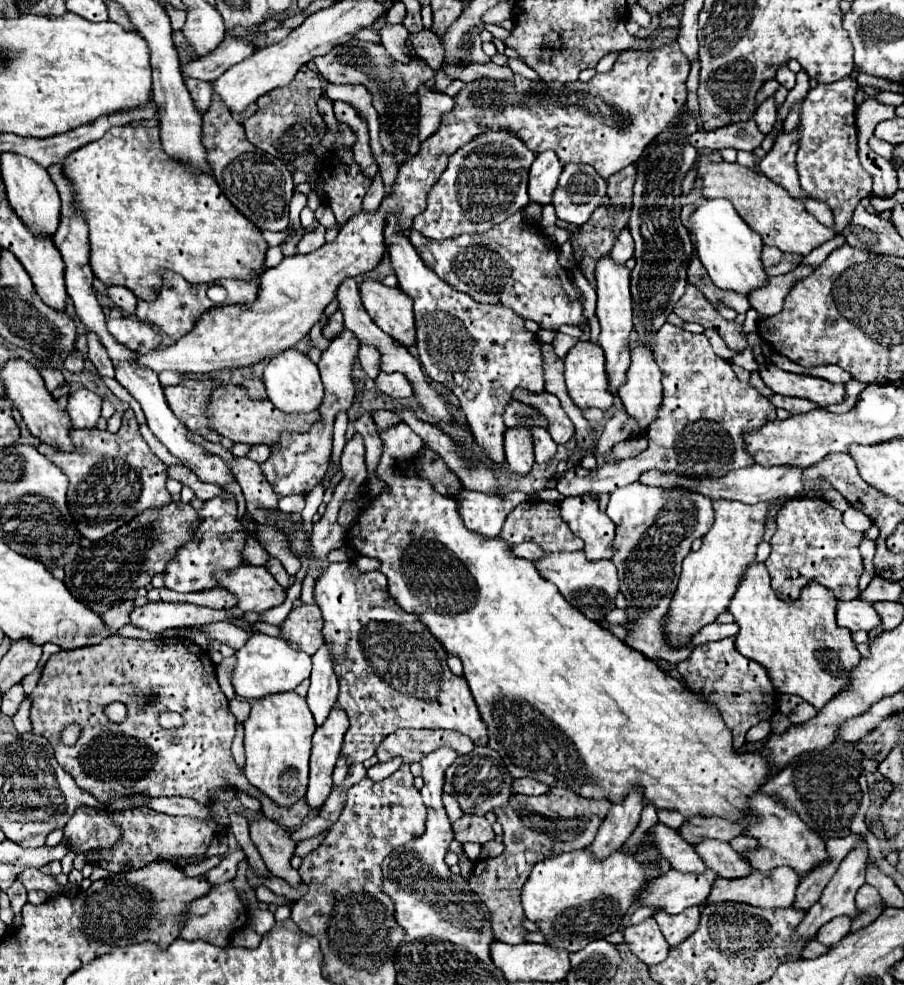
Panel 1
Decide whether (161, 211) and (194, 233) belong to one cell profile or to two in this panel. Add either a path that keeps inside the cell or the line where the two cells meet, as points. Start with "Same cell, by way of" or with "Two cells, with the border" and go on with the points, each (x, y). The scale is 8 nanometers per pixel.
Same cell, by way of (190, 237)

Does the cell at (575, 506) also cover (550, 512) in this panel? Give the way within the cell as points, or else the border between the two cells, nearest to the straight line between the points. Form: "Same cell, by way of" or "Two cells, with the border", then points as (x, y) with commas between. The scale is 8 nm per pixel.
Two cells, with the border (559, 504), (562, 517), (570, 526), (572, 533), (580, 537), (580, 539), (584, 540), (585, 545), (583, 550)

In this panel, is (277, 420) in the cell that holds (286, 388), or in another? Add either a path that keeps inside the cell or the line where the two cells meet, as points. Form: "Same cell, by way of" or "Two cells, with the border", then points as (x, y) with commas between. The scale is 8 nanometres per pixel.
Two cells, with the border (267, 398), (270, 399), (273, 406), (281, 409), (284, 413), (309, 413), (310, 411), (319, 410)

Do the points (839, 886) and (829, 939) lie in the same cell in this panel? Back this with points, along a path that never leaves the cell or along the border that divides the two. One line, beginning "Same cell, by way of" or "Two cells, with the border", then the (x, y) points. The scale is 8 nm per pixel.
Two cells, with the border (815, 938), (818, 929), (820, 929), (822, 925), (828, 923), (828, 921), (832, 921), (834, 917), (850, 916), (851, 918), (853, 918)

